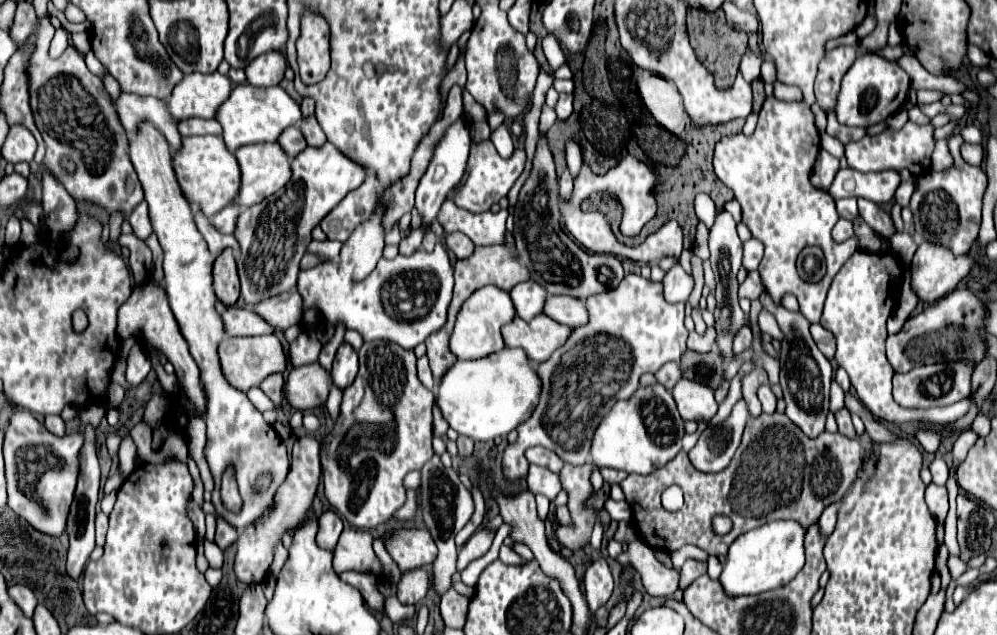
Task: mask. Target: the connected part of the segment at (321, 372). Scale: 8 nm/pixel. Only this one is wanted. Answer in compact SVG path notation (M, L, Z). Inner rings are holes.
M318 362L298 366L290 372L284 396L296 410L312 410L326 402L330 392L330 372Z

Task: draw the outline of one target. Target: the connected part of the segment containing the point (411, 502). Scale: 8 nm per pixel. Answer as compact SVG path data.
M408 490L408 492L406 492L406 502L404 502L404 506L394 512L394 520L410 522L410 520L414 520L416 510L418 510L418 504L416 504L416 490Z

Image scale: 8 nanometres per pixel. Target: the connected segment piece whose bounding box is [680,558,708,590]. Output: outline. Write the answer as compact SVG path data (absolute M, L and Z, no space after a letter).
M686 560L684 566L680 568L680 588L684 590L692 580L696 580L698 576L706 574L706 562L698 562L698 560Z

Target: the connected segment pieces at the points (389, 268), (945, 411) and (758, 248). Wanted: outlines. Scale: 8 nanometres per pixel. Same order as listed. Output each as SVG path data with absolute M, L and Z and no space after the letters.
M438 242L432 252L416 250L412 256L396 256L394 260L382 258L374 272L370 272L370 276L358 284L342 280L338 272L338 262L324 262L310 270L300 272L296 288L304 298L304 308L316 308L324 320L332 324L344 322L346 328L358 330L364 340L390 340L400 344L402 348L412 350L446 324L446 312L452 300L452 286L454 286L452 266L444 246Z
M856 250L850 260L840 268L840 272L834 276L834 282L828 290L828 298L824 304L824 314L820 318L824 328L830 328L838 340L836 350L836 362L842 366L850 382L858 394L858 398L864 402L864 406L884 422L926 422L930 424L948 424L962 418L972 404L976 406L976 398L970 396L966 400L960 400L946 408L932 408L932 410L920 410L920 414L914 414L914 410L906 410L898 406L892 400L892 366L886 360L884 354L884 340L886 340L886 320L894 310L896 298L898 298L898 280L900 280L900 264L892 254L872 254L864 250Z
M750 238L748 242L744 242L744 268L746 268L746 272L752 272L758 268L758 264L762 260L762 252L764 252L764 246L756 238Z

